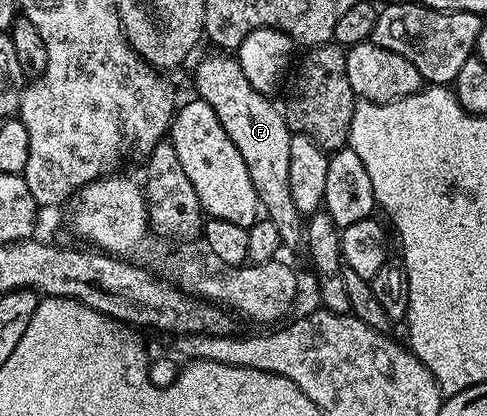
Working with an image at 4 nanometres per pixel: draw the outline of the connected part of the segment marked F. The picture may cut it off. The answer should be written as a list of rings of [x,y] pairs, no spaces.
[[[213,52],[197,66],[197,94],[200,101],[211,104],[215,108],[215,116],[219,116],[219,124],[231,136],[231,144],[239,148],[239,156],[243,156],[243,164],[247,164],[247,172],[251,176],[251,184],[257,193],[257,201],[264,217],[275,224],[279,231],[282,247],[300,247],[305,241],[305,222],[291,201],[291,184],[289,182],[289,161],[291,148],[289,140],[291,131],[285,122],[285,115],[280,109],[272,106],[270,99],[251,88],[251,80],[243,76],[243,68],[236,57],[229,52]]]

